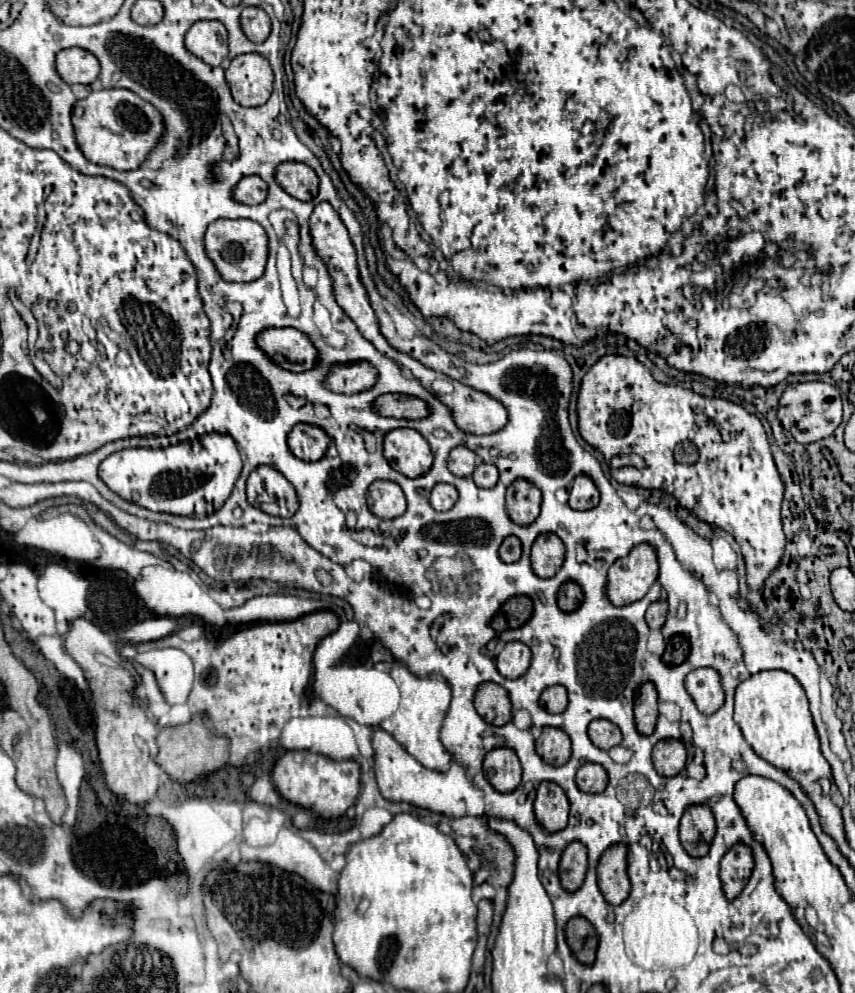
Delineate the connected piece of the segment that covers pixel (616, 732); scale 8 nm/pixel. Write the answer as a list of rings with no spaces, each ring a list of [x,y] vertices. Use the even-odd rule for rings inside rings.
[[[604,718],[590,722],[588,736],[602,750],[610,750],[610,748],[614,748],[614,746],[618,746],[622,742],[620,728],[616,724],[612,724],[610,720],[604,720]]]

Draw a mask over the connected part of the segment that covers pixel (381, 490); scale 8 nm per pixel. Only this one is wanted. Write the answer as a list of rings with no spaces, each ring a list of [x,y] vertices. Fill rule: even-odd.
[[[376,480],[368,488],[368,508],[378,518],[396,518],[406,510],[406,496],[396,482]]]

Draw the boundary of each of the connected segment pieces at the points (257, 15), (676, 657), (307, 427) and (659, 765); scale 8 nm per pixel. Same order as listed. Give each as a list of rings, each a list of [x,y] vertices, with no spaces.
[[[254,6],[242,10],[240,22],[242,22],[244,34],[252,42],[264,42],[268,38],[268,34],[270,34],[270,28],[272,28],[268,14],[262,8],[254,8]]]
[[[676,634],[676,636],[672,636],[668,640],[662,660],[666,664],[670,664],[670,666],[676,666],[676,664],[682,664],[688,654],[690,654],[690,640],[688,640],[688,636]]]
[[[296,424],[288,434],[288,446],[292,454],[306,462],[320,460],[326,454],[330,442],[332,438],[320,426],[312,424]]]
[[[666,738],[654,746],[654,768],[660,776],[676,776],[686,766],[686,748],[680,740]]]

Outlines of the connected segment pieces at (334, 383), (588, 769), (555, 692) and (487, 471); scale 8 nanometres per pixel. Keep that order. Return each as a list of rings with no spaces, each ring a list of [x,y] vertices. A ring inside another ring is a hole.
[[[370,362],[336,364],[328,374],[328,388],[342,394],[358,394],[370,390],[378,380],[378,372]]]
[[[582,764],[576,772],[576,784],[584,792],[602,792],[608,784],[608,774],[600,764]]]
[[[556,684],[556,686],[550,686],[542,692],[542,698],[540,698],[542,706],[548,710],[548,712],[562,712],[566,706],[568,706],[568,692],[564,686]]]
[[[480,464],[472,472],[472,478],[480,488],[492,488],[498,482],[498,468],[494,464]]]

